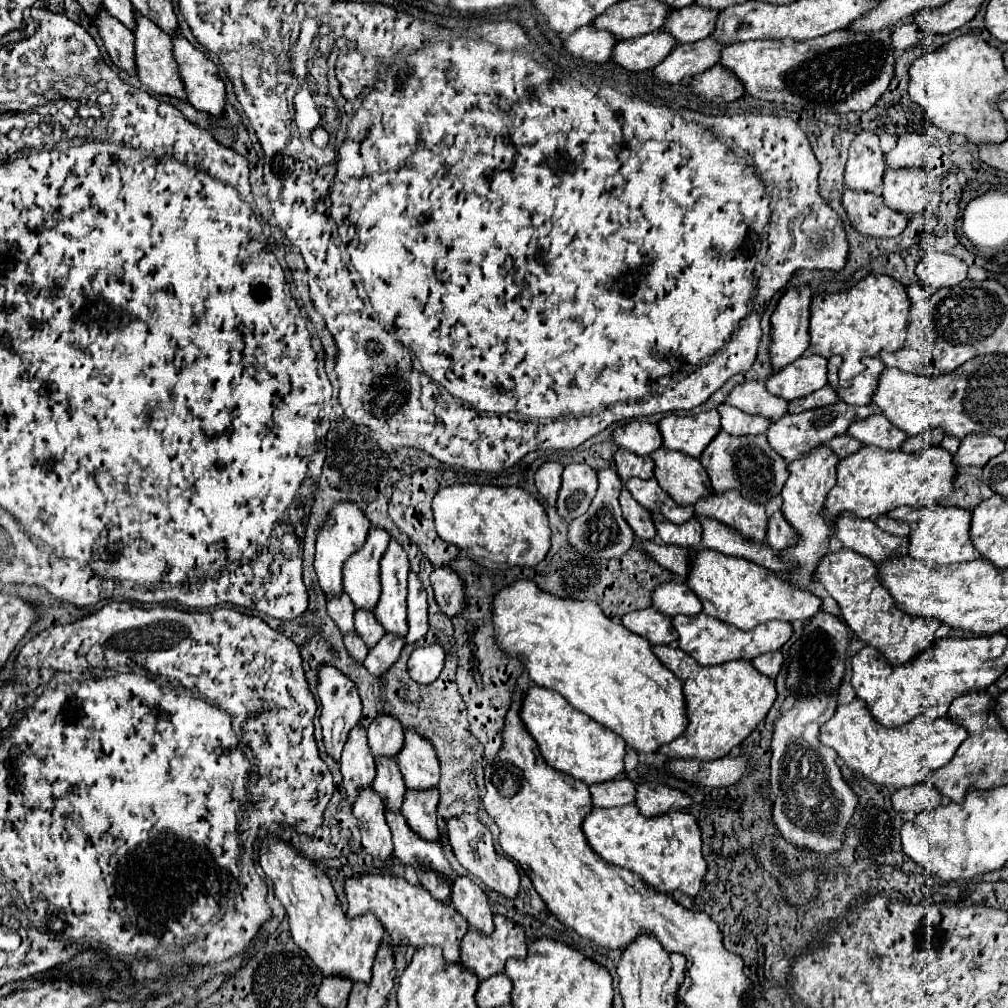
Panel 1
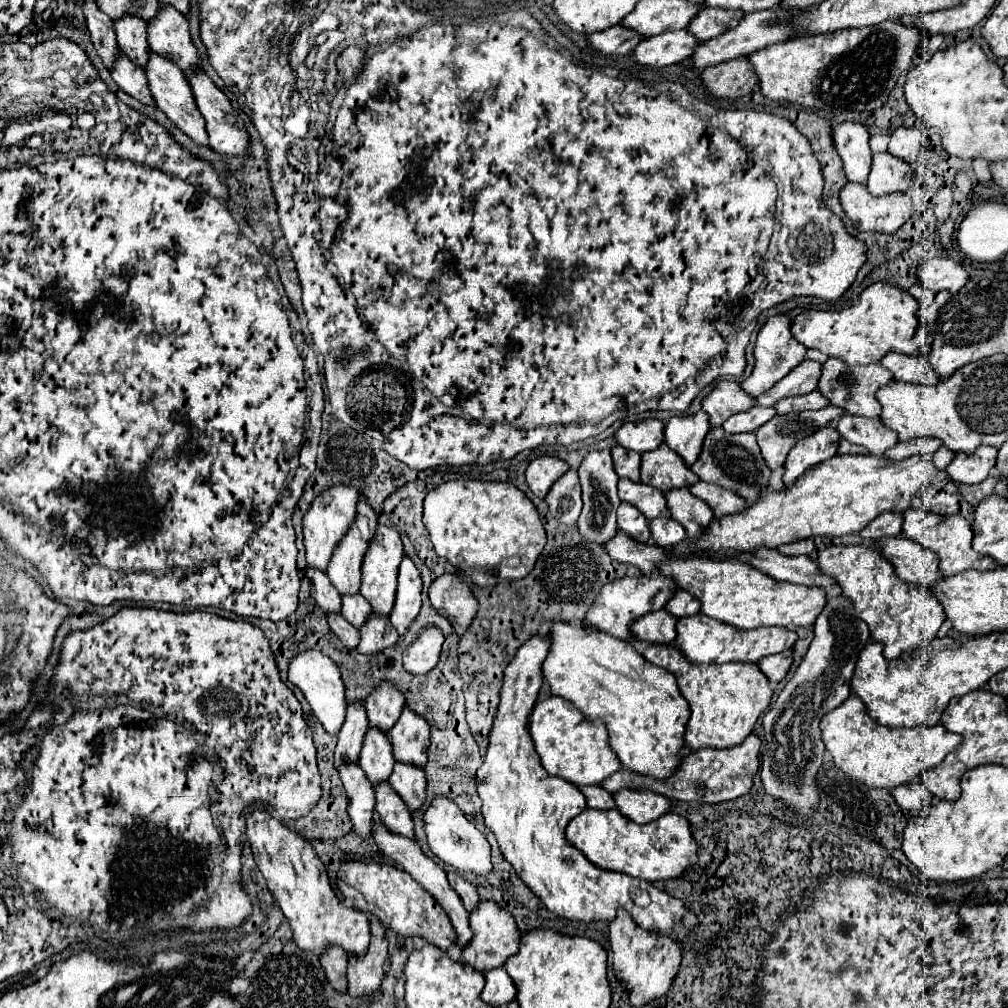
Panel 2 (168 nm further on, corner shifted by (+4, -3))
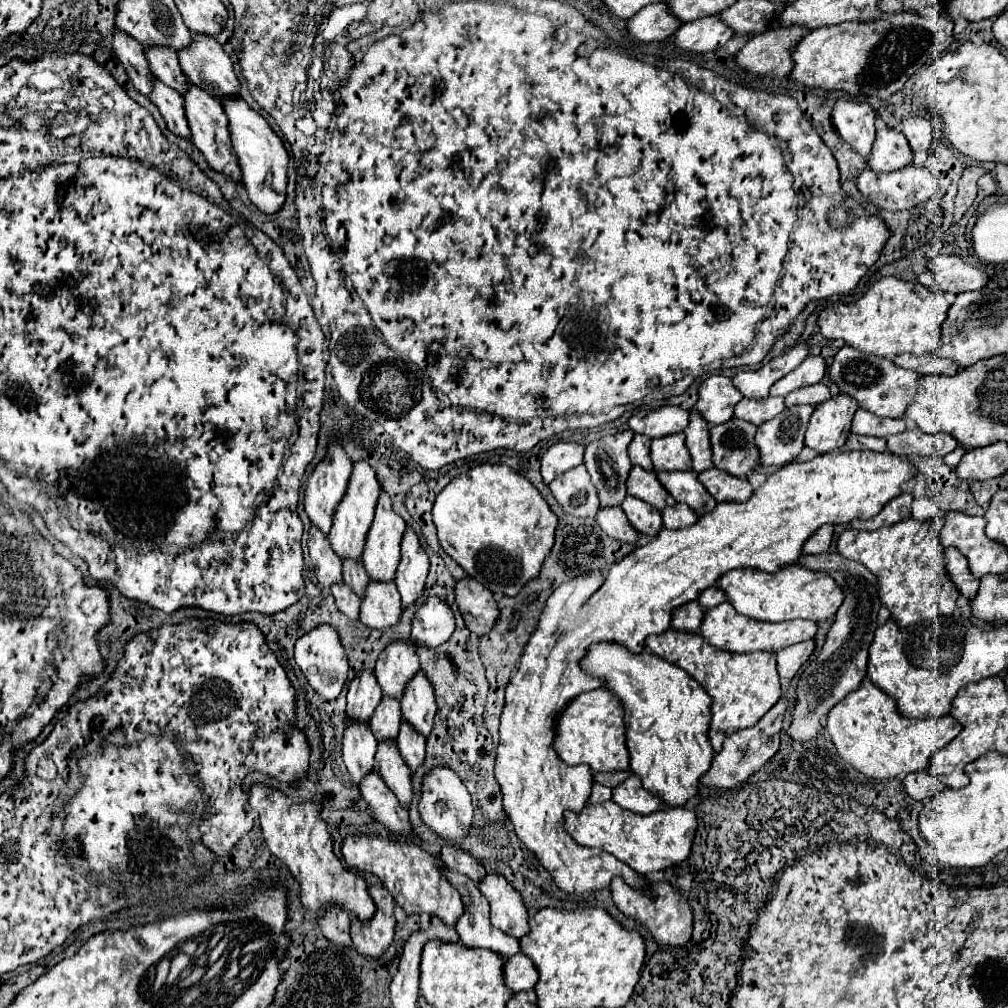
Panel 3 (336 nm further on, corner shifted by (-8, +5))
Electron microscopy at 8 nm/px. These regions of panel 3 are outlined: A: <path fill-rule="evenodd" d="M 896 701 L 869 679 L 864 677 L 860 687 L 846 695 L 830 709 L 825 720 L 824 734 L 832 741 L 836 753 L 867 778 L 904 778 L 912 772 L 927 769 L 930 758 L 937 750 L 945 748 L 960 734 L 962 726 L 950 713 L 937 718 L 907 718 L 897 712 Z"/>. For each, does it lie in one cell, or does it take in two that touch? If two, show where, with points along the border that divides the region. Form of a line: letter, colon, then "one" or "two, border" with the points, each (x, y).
A: one

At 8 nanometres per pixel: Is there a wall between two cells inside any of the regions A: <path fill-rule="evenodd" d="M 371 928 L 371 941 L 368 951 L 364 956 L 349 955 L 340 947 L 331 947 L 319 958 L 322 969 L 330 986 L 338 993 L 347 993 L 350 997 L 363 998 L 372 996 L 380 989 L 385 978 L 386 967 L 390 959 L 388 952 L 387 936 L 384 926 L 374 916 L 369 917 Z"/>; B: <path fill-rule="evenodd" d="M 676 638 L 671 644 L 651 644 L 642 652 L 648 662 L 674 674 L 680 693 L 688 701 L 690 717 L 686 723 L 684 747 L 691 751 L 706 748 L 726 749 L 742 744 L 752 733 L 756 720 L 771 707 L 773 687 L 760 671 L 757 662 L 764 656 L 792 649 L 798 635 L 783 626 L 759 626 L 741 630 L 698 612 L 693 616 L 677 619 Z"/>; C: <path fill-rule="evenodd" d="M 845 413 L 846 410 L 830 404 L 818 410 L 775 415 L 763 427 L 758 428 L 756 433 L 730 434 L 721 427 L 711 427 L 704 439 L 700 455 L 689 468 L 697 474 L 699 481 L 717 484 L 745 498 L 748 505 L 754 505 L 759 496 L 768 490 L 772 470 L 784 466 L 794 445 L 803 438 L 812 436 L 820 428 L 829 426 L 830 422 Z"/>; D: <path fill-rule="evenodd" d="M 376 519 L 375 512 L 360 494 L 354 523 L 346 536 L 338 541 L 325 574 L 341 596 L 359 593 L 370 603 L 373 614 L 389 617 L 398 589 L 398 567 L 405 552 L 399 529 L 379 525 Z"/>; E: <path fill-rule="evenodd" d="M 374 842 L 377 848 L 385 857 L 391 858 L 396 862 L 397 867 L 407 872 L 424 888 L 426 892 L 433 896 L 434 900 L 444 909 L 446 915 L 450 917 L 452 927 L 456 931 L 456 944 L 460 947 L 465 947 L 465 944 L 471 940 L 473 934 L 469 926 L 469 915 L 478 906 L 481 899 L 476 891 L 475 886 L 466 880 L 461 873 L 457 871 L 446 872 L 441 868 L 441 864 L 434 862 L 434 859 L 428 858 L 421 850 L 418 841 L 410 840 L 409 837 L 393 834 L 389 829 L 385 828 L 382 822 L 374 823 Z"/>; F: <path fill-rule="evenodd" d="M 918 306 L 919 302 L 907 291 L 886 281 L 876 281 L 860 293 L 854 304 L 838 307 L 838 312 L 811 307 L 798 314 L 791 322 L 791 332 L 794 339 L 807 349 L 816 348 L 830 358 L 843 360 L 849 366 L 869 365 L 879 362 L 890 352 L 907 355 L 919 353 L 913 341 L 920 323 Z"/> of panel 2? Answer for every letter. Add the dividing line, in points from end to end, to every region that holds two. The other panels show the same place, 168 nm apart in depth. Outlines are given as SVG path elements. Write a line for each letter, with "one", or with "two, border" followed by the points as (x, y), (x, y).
A: two, border (349, 955), (346, 967), (347, 992)
B: two, border (674, 643), (679, 651), (694, 663), (723, 663), (728, 661), (754, 661), (756, 663)
C: two, border (756, 433), (756, 442), (763, 460), (771, 470)
D: two, border (379, 525), (375, 528), (373, 537), (362, 557), (359, 592)
E: two, border (447, 872), (447, 881), (468, 915)
F: one

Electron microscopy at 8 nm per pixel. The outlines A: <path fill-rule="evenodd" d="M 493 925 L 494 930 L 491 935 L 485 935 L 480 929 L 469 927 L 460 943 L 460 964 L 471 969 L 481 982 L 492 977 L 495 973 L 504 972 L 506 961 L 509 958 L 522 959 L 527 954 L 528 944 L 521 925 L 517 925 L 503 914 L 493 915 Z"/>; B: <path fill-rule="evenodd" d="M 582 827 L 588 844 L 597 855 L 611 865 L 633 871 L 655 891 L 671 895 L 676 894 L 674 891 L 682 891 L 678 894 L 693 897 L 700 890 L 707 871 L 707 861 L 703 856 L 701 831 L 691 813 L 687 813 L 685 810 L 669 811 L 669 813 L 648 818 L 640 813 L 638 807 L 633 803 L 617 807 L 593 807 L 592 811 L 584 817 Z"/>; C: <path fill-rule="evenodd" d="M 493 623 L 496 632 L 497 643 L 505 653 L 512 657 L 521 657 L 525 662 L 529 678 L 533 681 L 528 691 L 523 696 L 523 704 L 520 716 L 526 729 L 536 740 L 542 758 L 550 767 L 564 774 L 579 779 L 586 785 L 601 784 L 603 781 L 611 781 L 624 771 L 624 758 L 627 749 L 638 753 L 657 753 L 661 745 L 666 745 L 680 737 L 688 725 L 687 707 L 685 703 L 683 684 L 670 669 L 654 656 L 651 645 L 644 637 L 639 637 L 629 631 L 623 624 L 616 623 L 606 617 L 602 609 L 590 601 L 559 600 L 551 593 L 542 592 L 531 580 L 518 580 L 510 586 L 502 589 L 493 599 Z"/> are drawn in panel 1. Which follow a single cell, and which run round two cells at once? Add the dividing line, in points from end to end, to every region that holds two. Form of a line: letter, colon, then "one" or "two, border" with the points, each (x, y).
A: one
B: one
C: two, border (533, 684), (558, 692), (572, 706), (606, 729), (615, 732), (627, 748)

